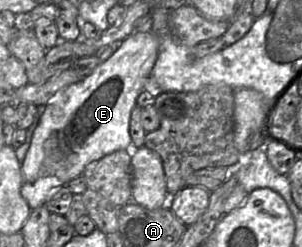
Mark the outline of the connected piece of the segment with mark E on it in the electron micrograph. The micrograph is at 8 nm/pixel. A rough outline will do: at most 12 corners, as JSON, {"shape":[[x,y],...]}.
{"shape":[[134,32],[48,102],[21,163],[31,209],[117,150],[159,50]]}

